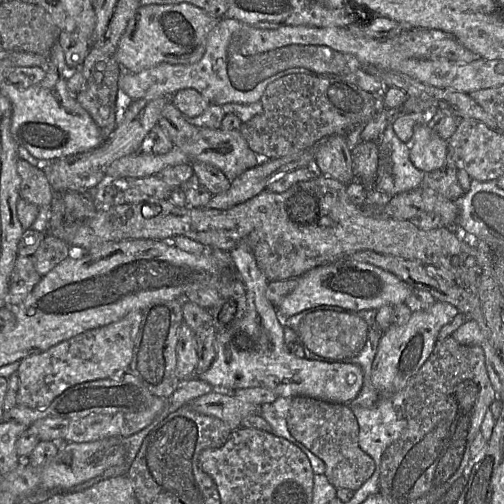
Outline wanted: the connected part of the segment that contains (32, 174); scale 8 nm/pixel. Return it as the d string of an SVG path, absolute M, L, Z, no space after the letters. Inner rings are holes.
M19 158L17 172L21 178L20 198L38 207L51 205L53 191L42 169Z

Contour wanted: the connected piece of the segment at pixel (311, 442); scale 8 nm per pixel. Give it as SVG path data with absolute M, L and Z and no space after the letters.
M294 397L286 421L291 435L324 462L324 475L336 489L356 491L372 476L375 462L359 446L359 426L349 405Z

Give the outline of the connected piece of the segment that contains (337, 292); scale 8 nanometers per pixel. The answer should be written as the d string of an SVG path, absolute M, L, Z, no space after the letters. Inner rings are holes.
M337 260L317 266L300 276L297 286L283 299L277 311L284 319L319 306L329 306L336 311L346 312L378 311L385 305L405 304L413 289L394 274L374 265L353 260Z

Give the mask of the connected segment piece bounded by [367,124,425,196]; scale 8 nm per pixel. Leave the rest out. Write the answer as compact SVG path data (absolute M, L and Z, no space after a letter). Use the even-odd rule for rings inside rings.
M392 124L386 127L377 144L389 154L391 172L380 180L377 176L375 183L367 187L375 188L389 196L418 188L425 173L413 165L409 157L409 142L404 143L398 138Z

